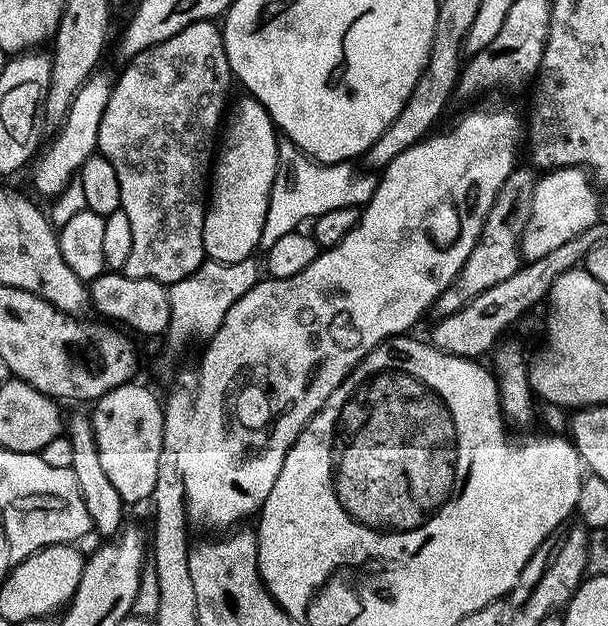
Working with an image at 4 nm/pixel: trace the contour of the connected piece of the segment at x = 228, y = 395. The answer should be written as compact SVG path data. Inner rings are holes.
M475 110L472 114L467 114L459 123L456 124L455 130L451 130L448 134L437 134L437 132L432 133L430 136L423 138L422 141L419 141L413 144L411 147L405 149L396 159L394 159L389 165L384 167L381 170L381 173L378 175L377 181L375 183L375 191L371 197L371 201L366 203L362 207L359 223L352 228L351 232L344 236L337 245L326 247L322 252L317 255L311 263L307 265L301 272L297 272L293 276L288 278L272 278L270 276L264 277L262 280L256 282L255 286L249 288L247 292L240 299L237 299L236 302L232 305L227 312L225 312L223 323L217 328L215 334L206 339L205 344L207 347L203 350L203 359L199 362L199 372L197 371L197 381L194 383L194 393L195 393L195 407L193 408L193 420L192 427L189 431L189 440L188 440L188 450L184 452L183 460L183 482L184 482L184 500L187 505L187 516L192 523L195 522L199 526L208 526L211 530L219 530L222 526L227 526L226 528L234 527L236 524L242 523L239 522L242 518L247 518L250 516L258 515L259 511L263 509L265 500L269 496L269 492L273 492L273 484L277 484L277 476L281 476L281 468L285 464L285 456L289 452L289 448L297 440L297 436L302 432L304 426L307 422L316 414L317 411L323 407L325 400L329 400L329 396L332 392L337 389L338 386L344 382L349 375L351 375L352 368L367 355L368 352L374 350L376 346L381 345L382 342L387 341L388 338L394 338L396 336L402 335L404 332L410 331L407 330L419 317L422 316L426 310L430 311L438 298L444 294L446 290L449 289L455 282L455 277L461 272L461 268L465 264L465 260L469 260L469 252L473 252L473 248L477 244L477 240L481 236L483 231L483 225L485 220L489 216L489 212L493 208L495 203L495 197L497 192L501 192L501 188L505 184L505 180L510 174L516 169L517 163L515 163L515 153L519 150L519 142L521 146L521 139L525 134L525 126L521 121L521 118L518 118L511 110ZM396 174L397 177L403 178L406 174L415 174L415 190L411 190L408 194L403 194L403 190L399 186L395 186L391 190L391 177Z

